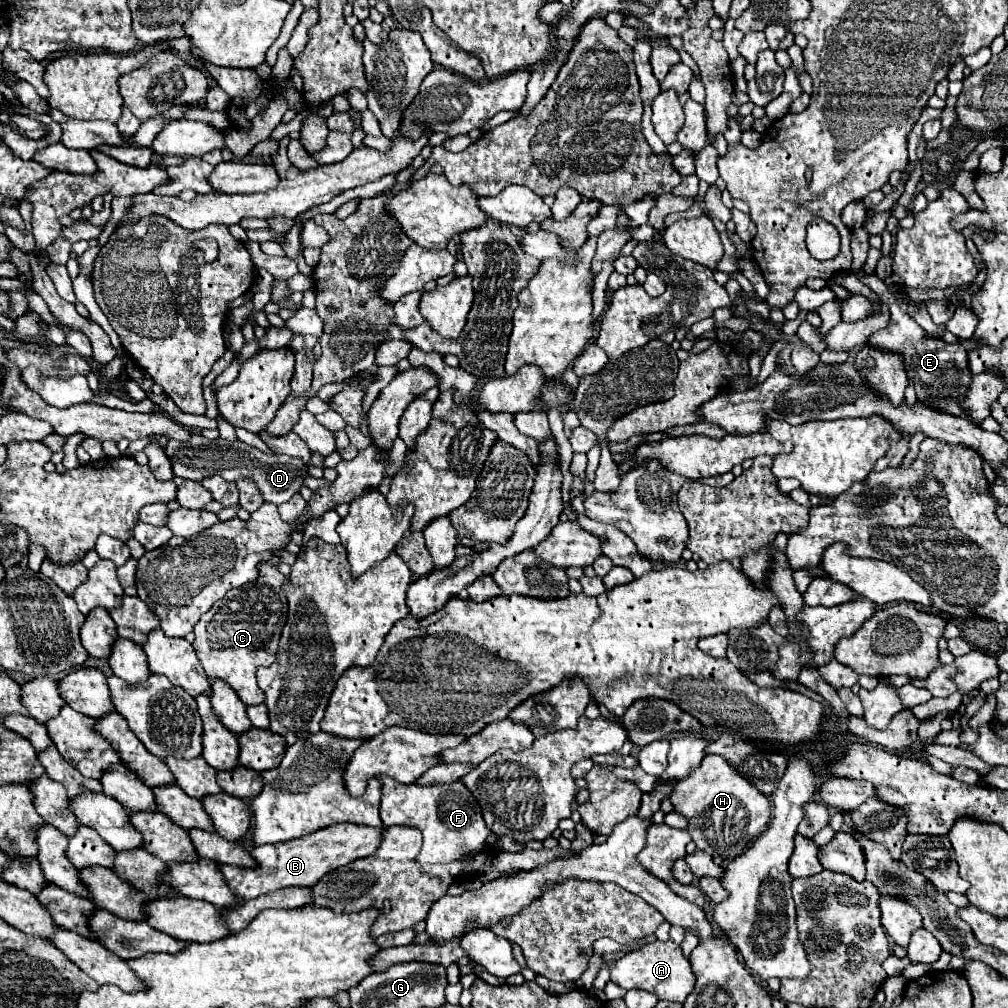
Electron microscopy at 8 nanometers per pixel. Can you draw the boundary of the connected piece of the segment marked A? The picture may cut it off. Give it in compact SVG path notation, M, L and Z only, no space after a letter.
M655 941L645 945L639 951L627 953L623 959L619 959L611 969L611 981L615 981L623 989L645 989L655 993L659 999L683 1003L687 995L693 989L695 975L691 971L689 959L681 953L681 947L673 941Z

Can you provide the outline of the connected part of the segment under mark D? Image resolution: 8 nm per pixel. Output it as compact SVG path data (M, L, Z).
M193 433L189 441L169 441L165 445L165 453L171 461L175 477L183 477L189 481L203 481L205 477L213 475L221 475L225 481L239 481L243 477L251 477L253 481L257 481L263 499L275 505L289 501L301 489L301 477L307 475L305 465L295 457L267 455L241 441L229 443L227 439L221 437L211 441L199 433Z

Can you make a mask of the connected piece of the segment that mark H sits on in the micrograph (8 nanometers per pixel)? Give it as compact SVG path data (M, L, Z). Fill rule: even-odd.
M719 755L703 757L703 761L691 769L689 777L675 783L671 803L675 811L689 819L689 833L697 849L709 855L721 855L725 861L743 853L771 819L767 797Z

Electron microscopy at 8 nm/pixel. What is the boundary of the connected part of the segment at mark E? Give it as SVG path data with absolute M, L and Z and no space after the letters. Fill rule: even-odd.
M862 269L856 274L858 279L871 291L875 291L883 301L887 301L889 309L891 309L891 319L887 329L883 329L881 333L873 333L869 337L869 345L877 345L879 349L887 349L893 353L903 353L905 357L905 369L907 369L907 377L911 383L915 383L915 391L917 391L917 399L923 401L925 405L931 405L933 409L939 409L943 413L951 413L963 419L969 419L967 413L961 409L961 395L969 389L971 383L971 371L967 369L967 351L953 343L945 343L941 339L925 339L925 331L907 315L907 305L909 299L903 297L903 291L891 291L887 289L884 281L879 279L875 274L866 275Z

